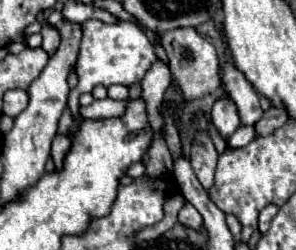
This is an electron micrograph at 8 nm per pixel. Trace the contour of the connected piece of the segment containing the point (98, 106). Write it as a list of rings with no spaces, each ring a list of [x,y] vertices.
[[[102,99],[102,101],[94,101],[88,107],[80,107],[80,113],[84,119],[106,119],[106,117],[120,117],[124,109],[126,109],[126,101]]]

